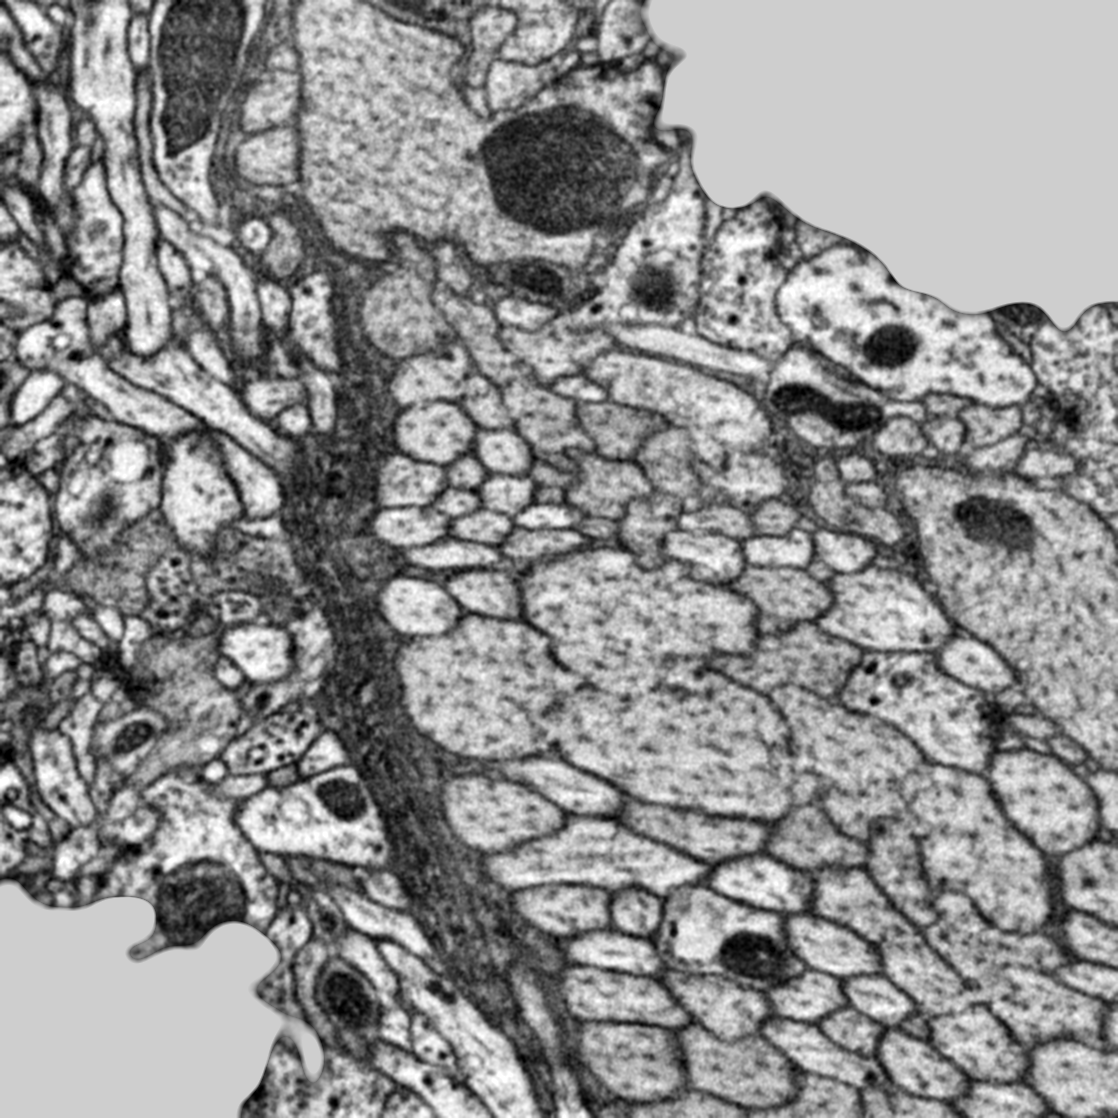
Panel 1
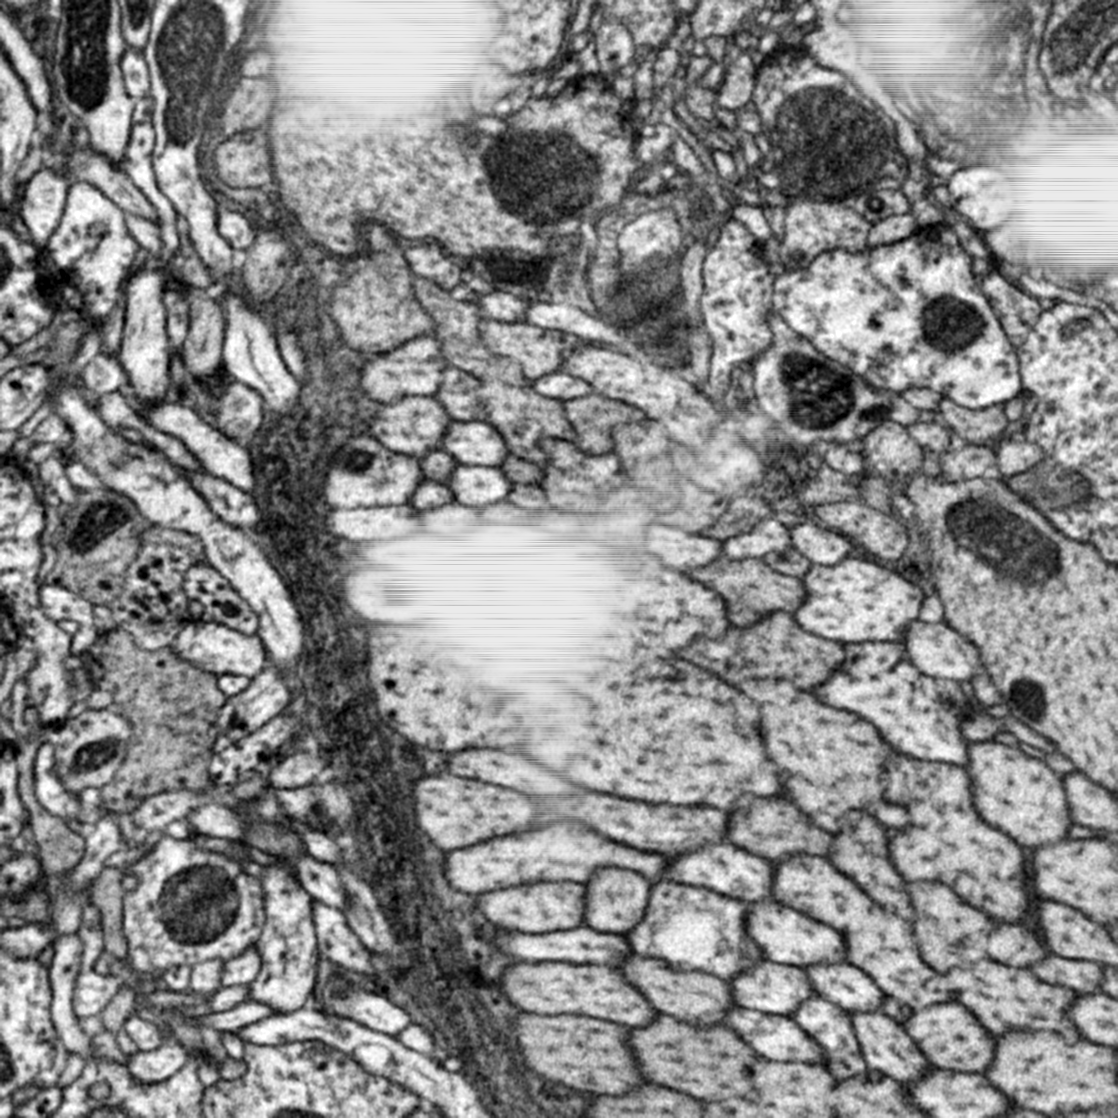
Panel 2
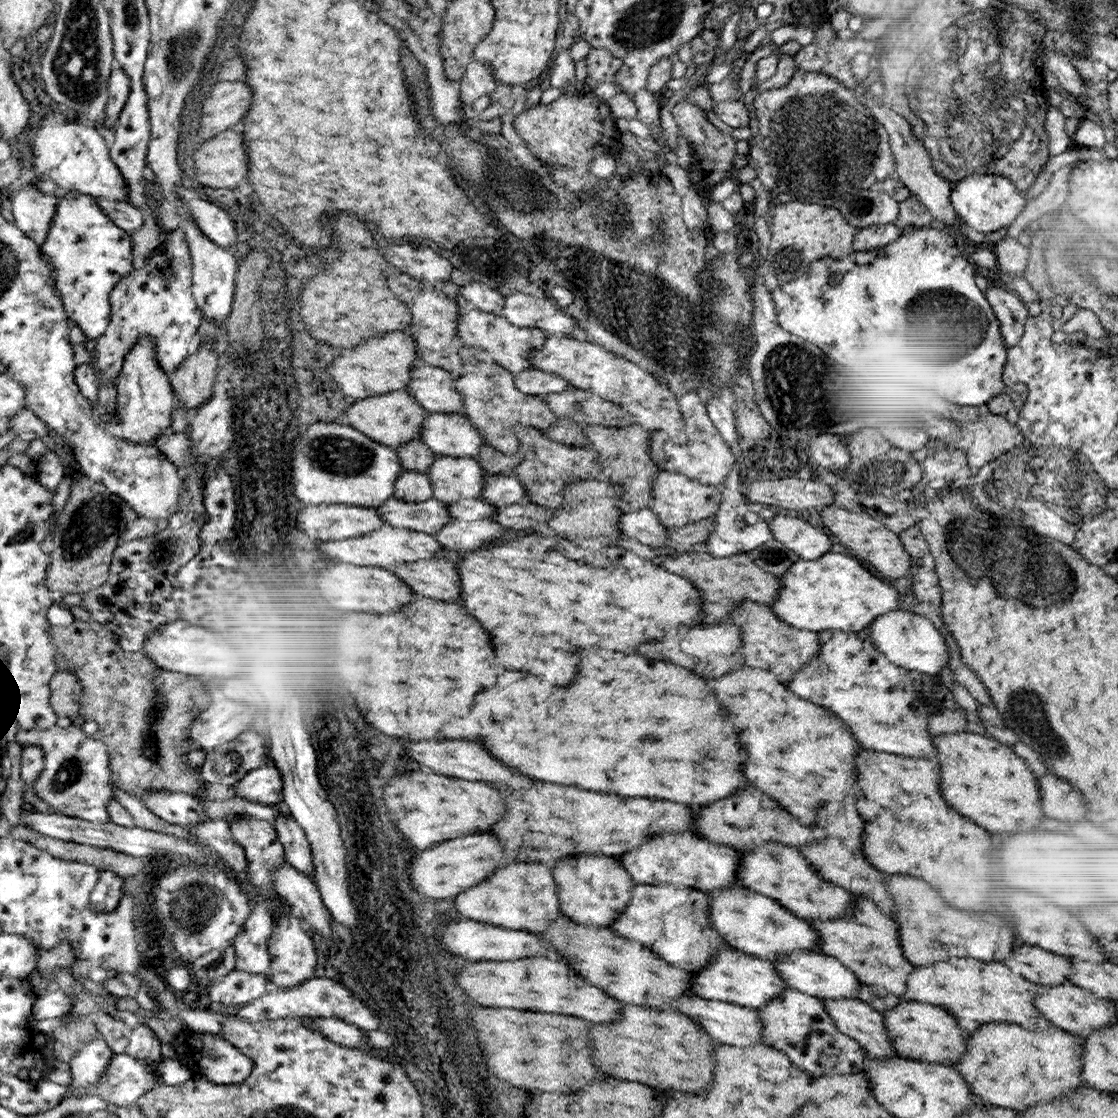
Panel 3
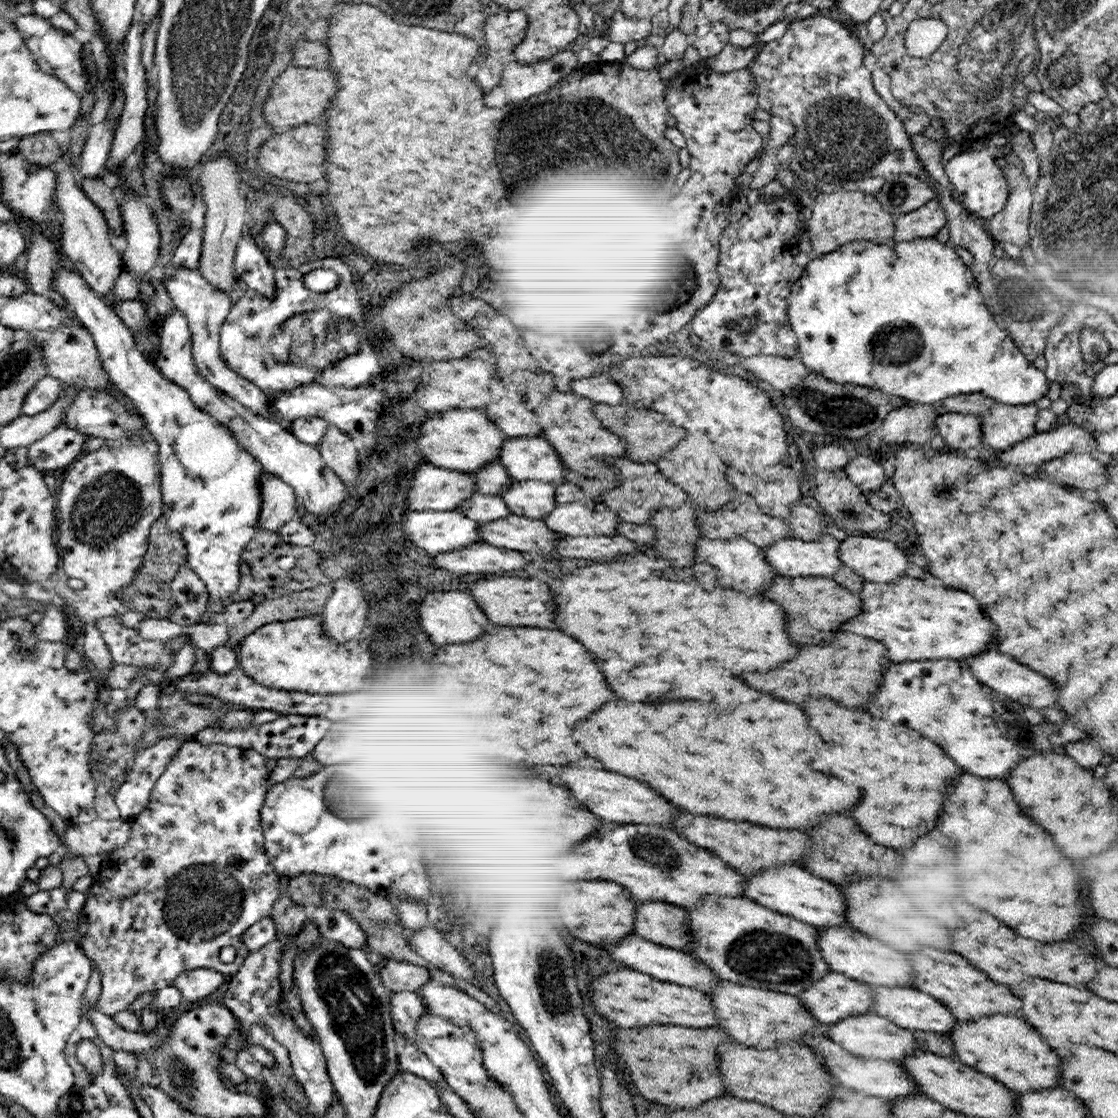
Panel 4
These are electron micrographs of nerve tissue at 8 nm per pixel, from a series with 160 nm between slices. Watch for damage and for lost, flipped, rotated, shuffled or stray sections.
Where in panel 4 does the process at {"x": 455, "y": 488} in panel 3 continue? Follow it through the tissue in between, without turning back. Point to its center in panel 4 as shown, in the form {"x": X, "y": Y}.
{"x": 535, "y": 500}

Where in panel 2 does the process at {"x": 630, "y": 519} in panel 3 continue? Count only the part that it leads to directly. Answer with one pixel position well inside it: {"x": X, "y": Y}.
{"x": 679, "y": 551}

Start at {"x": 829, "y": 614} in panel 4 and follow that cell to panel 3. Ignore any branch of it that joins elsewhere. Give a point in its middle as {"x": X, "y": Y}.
{"x": 725, "y": 582}

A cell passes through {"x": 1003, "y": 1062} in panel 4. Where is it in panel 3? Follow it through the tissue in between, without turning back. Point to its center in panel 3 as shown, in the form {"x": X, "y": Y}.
{"x": 921, "y": 1032}

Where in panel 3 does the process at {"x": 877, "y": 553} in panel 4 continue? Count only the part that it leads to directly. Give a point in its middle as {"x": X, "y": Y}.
{"x": 810, "y": 543}

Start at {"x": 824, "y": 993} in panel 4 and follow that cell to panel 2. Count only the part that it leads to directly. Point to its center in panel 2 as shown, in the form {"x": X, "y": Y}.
{"x": 772, "y": 988}

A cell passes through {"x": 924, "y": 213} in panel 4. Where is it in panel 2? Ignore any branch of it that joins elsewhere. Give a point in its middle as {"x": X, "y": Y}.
{"x": 893, "y": 229}

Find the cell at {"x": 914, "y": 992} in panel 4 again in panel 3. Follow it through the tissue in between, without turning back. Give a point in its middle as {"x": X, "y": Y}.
{"x": 820, "y": 976}

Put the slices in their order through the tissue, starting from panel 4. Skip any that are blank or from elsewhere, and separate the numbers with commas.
4, 1, 2, 3

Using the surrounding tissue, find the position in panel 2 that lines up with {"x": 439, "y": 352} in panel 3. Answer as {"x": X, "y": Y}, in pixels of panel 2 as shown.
{"x": 439, "y": 352}

